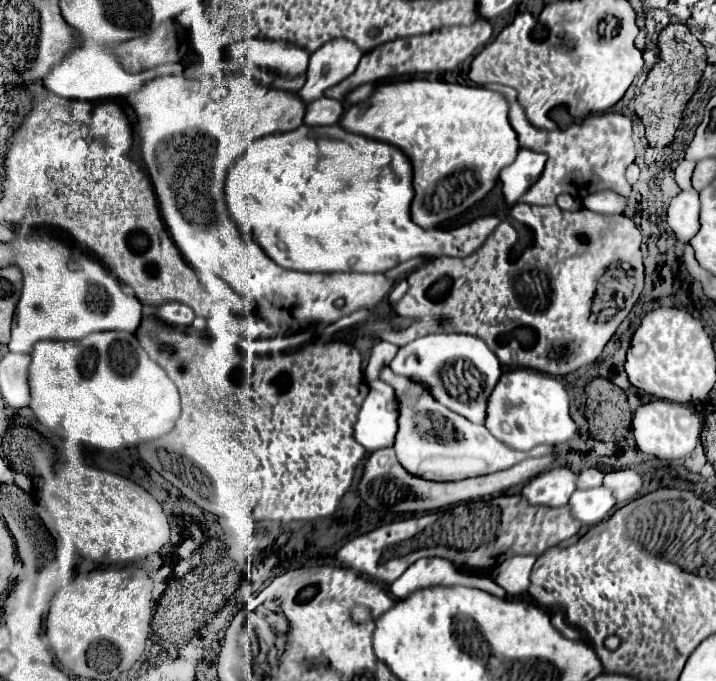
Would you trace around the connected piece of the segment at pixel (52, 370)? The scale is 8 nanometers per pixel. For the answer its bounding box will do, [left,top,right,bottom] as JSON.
[30,332,180,452]

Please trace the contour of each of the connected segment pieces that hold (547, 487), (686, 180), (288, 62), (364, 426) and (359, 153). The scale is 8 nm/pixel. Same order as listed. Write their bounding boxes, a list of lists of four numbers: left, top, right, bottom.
[[522,466,576,506],[674,160,696,188],[244,40,308,76],[354,380,398,452],[224,124,500,272]]

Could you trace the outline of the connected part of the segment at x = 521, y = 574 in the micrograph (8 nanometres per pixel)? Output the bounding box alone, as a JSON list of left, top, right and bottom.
[490,556,534,598]

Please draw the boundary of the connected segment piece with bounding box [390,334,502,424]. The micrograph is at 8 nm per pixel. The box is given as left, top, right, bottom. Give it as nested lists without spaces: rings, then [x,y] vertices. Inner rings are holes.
[[[430,334],[430,336],[422,336],[406,346],[402,346],[396,354],[396,358],[390,362],[390,368],[396,372],[396,374],[404,374],[416,382],[422,382],[426,384],[426,388],[434,394],[434,398],[448,406],[450,410],[462,414],[464,418],[468,418],[470,422],[474,424],[484,424],[486,420],[486,402],[494,390],[494,386],[498,384],[498,378],[502,376],[502,366],[498,362],[498,358],[492,354],[492,350],[476,336],[468,336],[468,334]],[[456,360],[466,360],[470,362],[478,372],[480,372],[480,388],[478,388],[478,396],[470,402],[462,402],[460,398],[456,396],[450,396],[448,390],[444,388],[442,384],[442,378],[440,378],[440,370],[450,364],[450,362],[456,362]]]

